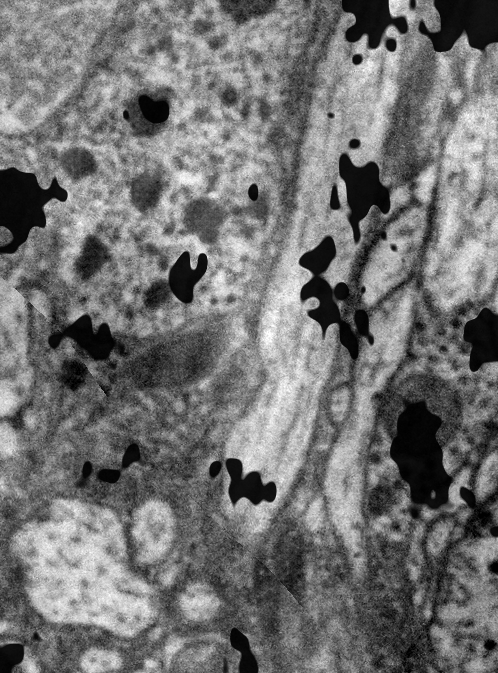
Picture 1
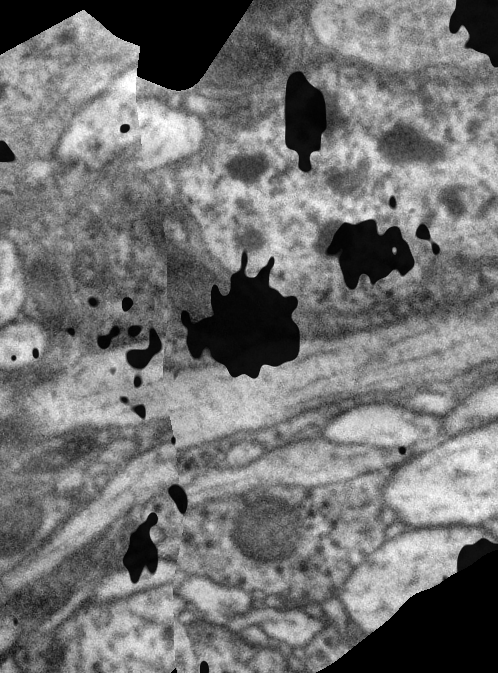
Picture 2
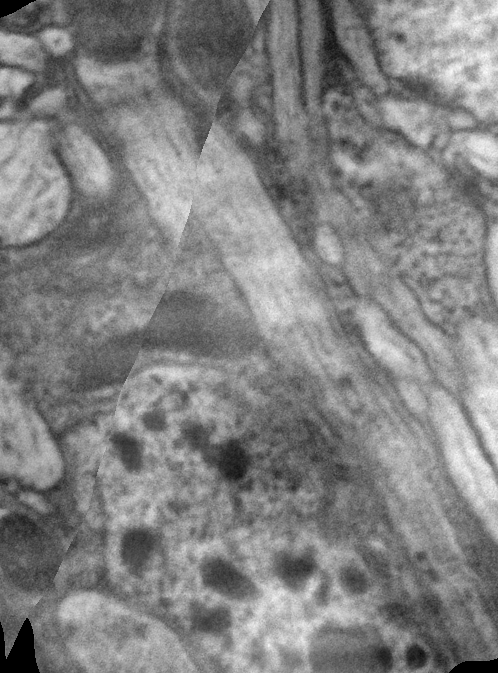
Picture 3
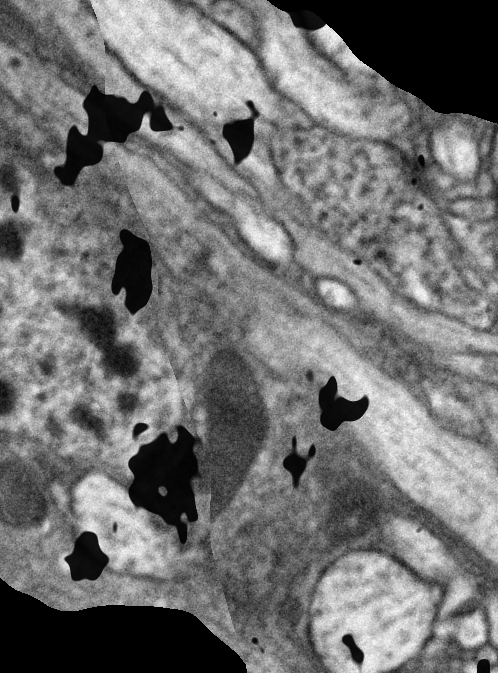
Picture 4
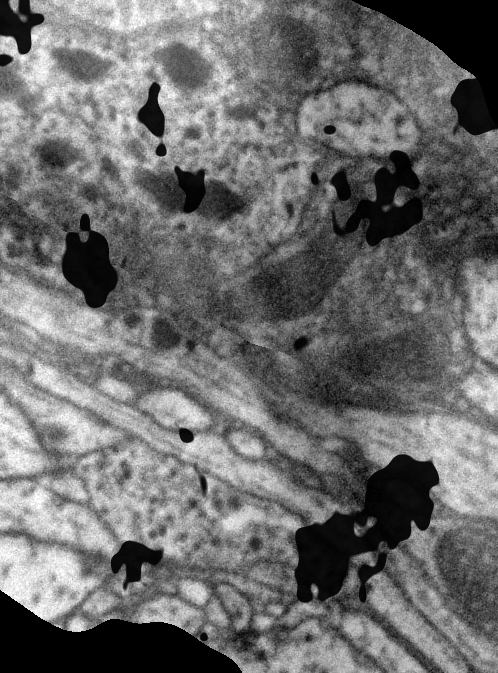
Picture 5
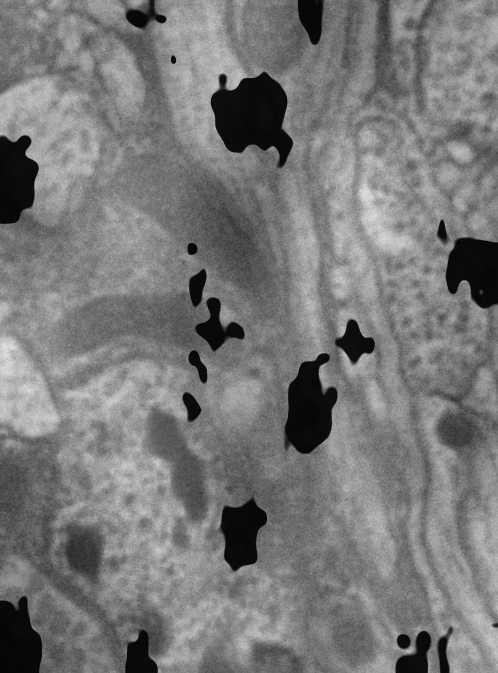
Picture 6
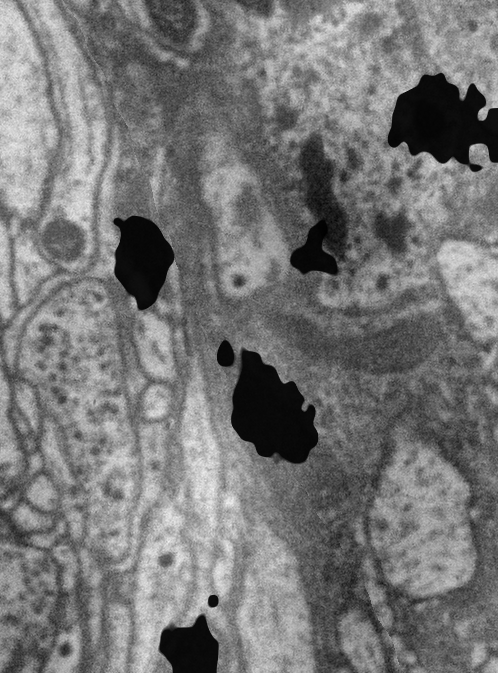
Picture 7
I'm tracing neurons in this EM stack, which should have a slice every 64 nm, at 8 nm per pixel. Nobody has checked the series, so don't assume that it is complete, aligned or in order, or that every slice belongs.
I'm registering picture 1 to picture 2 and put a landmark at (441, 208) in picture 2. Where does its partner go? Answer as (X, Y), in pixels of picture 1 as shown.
(223, 110)

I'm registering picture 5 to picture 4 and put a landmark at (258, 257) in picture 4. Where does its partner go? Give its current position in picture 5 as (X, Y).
(182, 392)

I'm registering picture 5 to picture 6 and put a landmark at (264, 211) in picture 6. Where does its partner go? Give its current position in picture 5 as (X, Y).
(346, 437)

